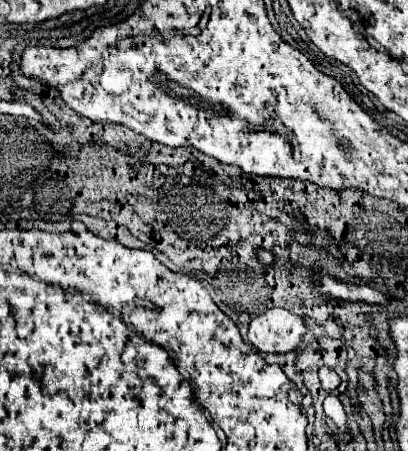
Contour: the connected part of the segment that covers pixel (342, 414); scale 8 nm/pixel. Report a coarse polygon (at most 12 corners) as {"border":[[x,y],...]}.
{"border":[[329,394],[323,410],[343,432],[347,412],[339,396]]}

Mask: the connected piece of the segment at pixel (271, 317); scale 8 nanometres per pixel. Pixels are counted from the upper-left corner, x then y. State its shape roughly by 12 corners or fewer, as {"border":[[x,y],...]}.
{"border":[[271,308],[251,320],[259,352],[293,352],[307,330],[301,316]]}

